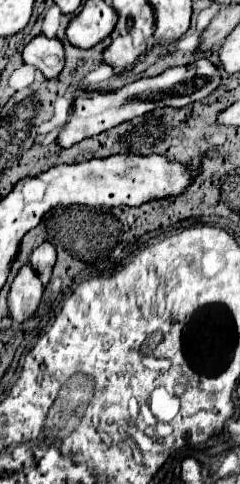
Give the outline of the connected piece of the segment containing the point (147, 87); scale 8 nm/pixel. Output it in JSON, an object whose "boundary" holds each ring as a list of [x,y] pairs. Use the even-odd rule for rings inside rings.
{"boundary":[[[200,57],[196,63],[188,67],[172,67],[166,69],[162,75],[152,77],[152,79],[138,79],[130,85],[124,85],[116,91],[86,91],[86,89],[76,89],[74,91],[74,103],[70,111],[70,119],[66,127],[58,133],[56,143],[64,149],[72,147],[74,143],[100,135],[102,131],[108,131],[124,121],[132,121],[136,117],[142,117],[154,109],[160,107],[186,107],[190,103],[196,103],[204,99],[208,93],[212,93],[220,85],[220,71],[204,57]]]}

